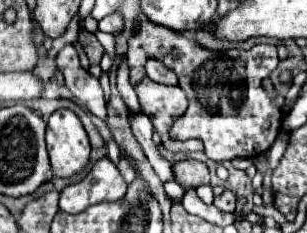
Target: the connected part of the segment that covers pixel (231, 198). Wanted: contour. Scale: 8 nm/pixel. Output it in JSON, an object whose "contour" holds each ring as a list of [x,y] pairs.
{"contour":[[[225,190],[223,194],[219,194],[219,196],[215,196],[215,206],[221,210],[221,212],[235,212],[235,202],[237,202],[237,196],[235,196],[235,192],[231,192],[231,190]]]}

